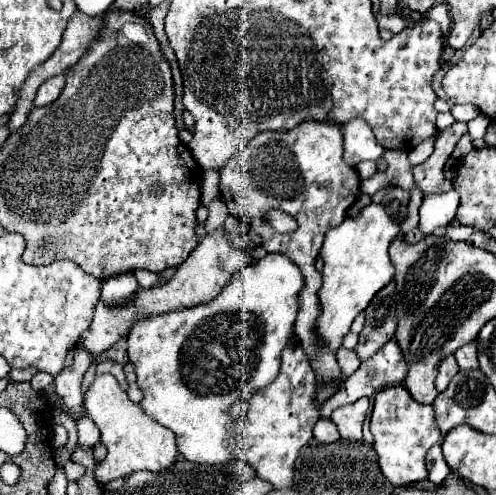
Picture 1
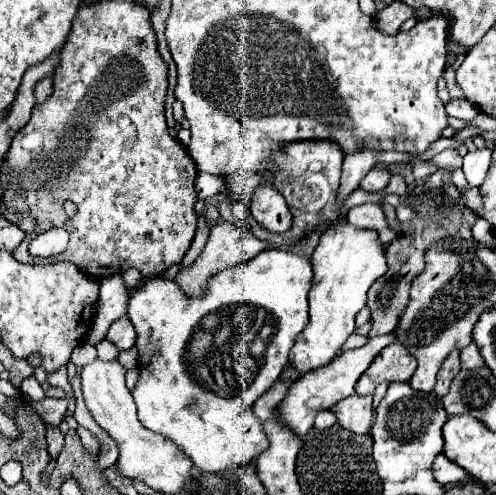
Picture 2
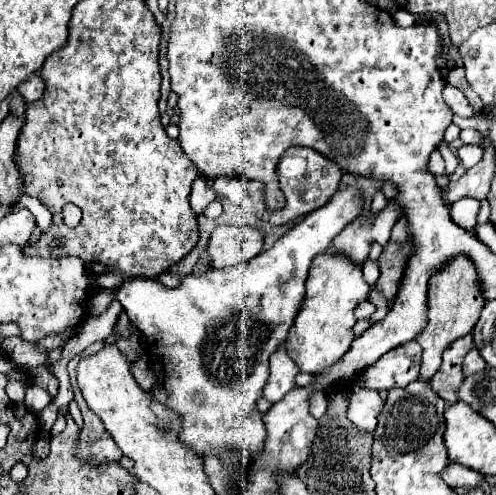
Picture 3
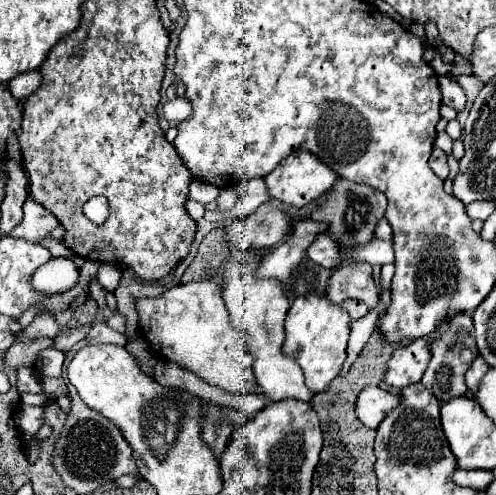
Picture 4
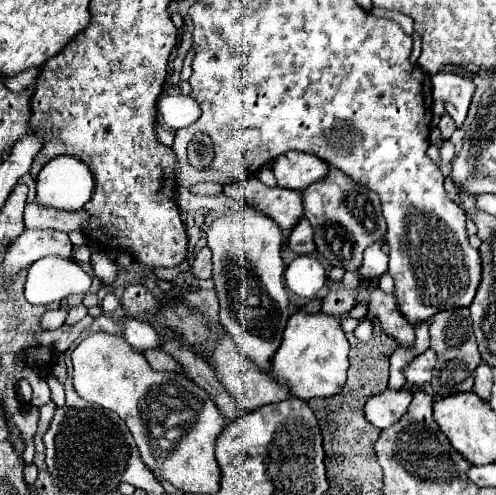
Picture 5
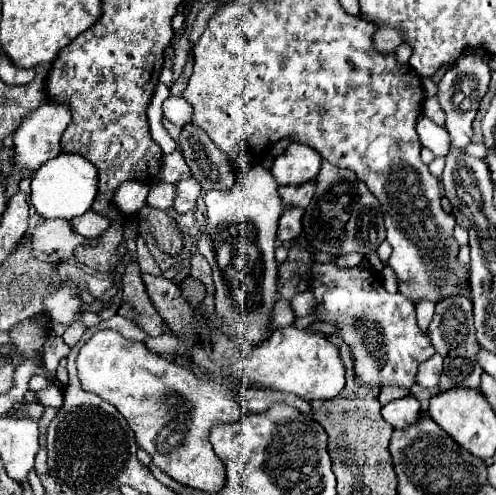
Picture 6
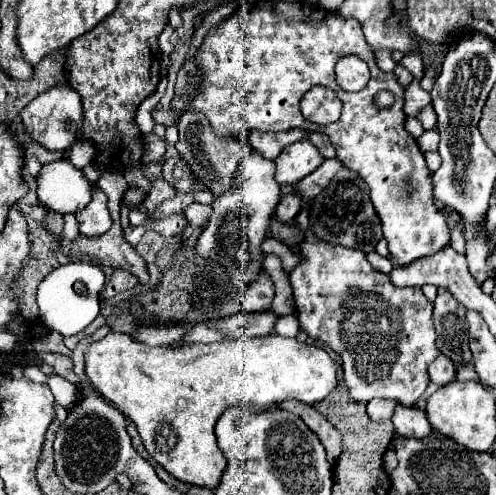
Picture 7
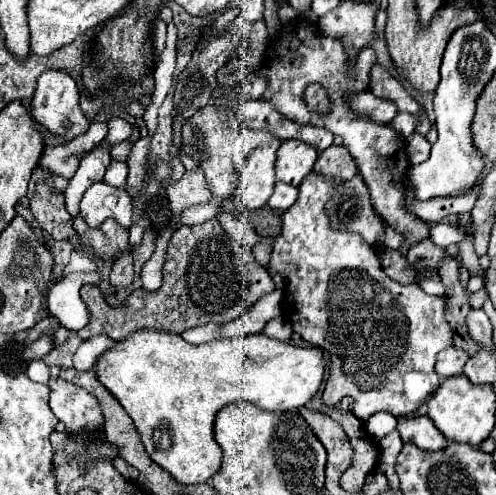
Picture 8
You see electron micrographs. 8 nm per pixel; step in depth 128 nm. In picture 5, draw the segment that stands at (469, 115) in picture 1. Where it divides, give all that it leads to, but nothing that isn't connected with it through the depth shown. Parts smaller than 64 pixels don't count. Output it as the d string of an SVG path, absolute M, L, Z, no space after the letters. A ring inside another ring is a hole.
M446 74L446 78L432 78L432 96L446 104L446 112L454 118L456 126L462 126L472 94L472 74Z

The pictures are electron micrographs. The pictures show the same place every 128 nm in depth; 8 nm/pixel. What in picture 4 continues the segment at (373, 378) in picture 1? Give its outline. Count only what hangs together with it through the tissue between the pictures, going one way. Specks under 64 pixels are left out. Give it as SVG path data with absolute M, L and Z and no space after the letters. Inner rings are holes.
M414 340L398 346L388 360L388 368L384 374L384 384L402 390L410 384L420 382L424 370L430 362L430 350L424 340Z

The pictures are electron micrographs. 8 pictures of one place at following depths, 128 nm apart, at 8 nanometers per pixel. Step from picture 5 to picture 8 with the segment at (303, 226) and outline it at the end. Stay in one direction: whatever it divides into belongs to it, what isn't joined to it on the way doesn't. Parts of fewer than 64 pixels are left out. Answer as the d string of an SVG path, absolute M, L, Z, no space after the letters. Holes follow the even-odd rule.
M276 182L276 188L274 188L274 194L268 202L270 208L274 210L288 210L298 198L298 188L296 186L290 186L290 184L284 184L284 182Z

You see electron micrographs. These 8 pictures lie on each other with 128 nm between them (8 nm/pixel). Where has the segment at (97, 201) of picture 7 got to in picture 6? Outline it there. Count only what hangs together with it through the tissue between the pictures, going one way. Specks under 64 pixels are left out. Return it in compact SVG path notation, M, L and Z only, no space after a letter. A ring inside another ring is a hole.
M88 210L84 216L78 216L76 220L70 220L70 224L80 236L96 238L110 226L110 220L100 216L100 214L96 214L96 212L92 212L92 210Z

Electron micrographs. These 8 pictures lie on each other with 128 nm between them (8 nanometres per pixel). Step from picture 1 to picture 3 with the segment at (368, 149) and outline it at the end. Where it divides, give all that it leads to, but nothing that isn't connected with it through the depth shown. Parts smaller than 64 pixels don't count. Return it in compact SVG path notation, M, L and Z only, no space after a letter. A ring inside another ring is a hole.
M346 184L330 198L326 206L308 214L270 250L260 252L248 262L232 268L208 270L204 274L190 274L176 288L168 288L150 278L130 278L122 284L122 288L118 288L116 298L122 302L130 322L146 336L146 340L152 344L152 352L158 356L152 358L152 368L158 382L152 386L150 396L152 400L164 402L172 412L182 416L178 438L190 450L194 450L194 454L224 454L230 450L248 454L262 452L266 430L262 414L256 410L256 400L262 396L264 384L268 382L268 356L276 346L286 344L288 330L292 328L300 304L304 302L304 282L308 278L312 258L318 252L324 252L338 232L342 232L356 216L360 216L362 210L364 198L360 190L354 184ZM232 316L234 330L216 330L218 326L230 322Z

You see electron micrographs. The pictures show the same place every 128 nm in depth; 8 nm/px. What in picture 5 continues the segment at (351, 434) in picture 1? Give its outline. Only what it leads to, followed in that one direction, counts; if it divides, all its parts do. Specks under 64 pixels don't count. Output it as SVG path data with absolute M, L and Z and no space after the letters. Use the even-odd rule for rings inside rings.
M386 388L384 392L366 400L364 414L366 414L368 422L374 424L376 428L388 428L402 418L402 414L406 412L410 402L412 402L410 390Z

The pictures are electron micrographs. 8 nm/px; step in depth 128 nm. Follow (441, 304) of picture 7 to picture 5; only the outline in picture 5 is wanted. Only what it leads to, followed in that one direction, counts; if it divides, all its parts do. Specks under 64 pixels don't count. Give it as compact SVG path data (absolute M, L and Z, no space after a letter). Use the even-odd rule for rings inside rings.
M452 308L452 310L442 310L432 318L430 324L430 348L436 352L438 362L432 372L432 388L438 398L458 394L458 392L468 392L472 390L474 384L474 370L480 364L480 352L476 346L476 336L472 332L472 318L468 308Z

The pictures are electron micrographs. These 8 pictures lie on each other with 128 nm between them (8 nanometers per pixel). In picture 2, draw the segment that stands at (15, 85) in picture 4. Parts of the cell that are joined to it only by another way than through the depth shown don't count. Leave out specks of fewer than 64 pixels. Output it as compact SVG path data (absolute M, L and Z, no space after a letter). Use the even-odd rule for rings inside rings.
M52 78L40 80L40 82L36 84L36 88L34 88L34 94L36 94L36 102L38 102L38 104L42 104L44 100L48 100L50 94L52 94Z

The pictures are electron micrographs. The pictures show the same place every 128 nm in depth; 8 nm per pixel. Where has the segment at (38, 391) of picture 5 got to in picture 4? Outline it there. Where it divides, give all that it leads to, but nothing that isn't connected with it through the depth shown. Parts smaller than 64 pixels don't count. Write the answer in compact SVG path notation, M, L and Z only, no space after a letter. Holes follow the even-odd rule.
M18 368L18 382L16 388L20 394L24 392L36 392L42 394L42 384L40 384L40 376L36 374L34 368Z

